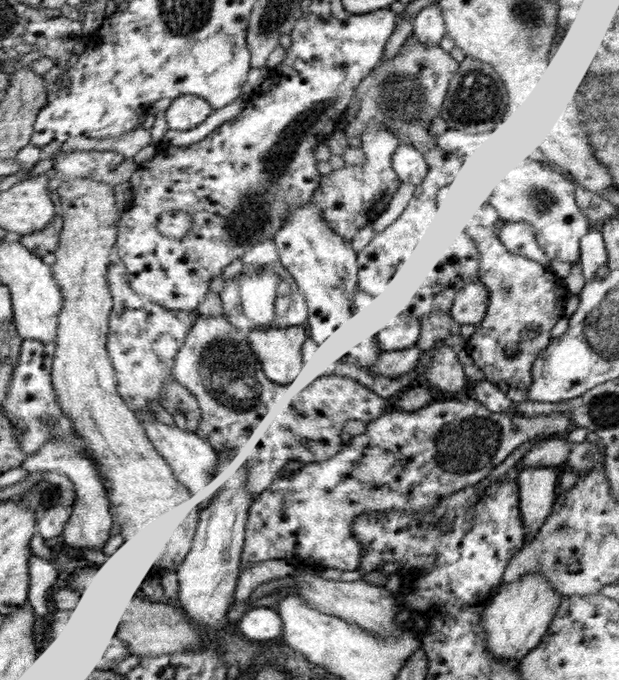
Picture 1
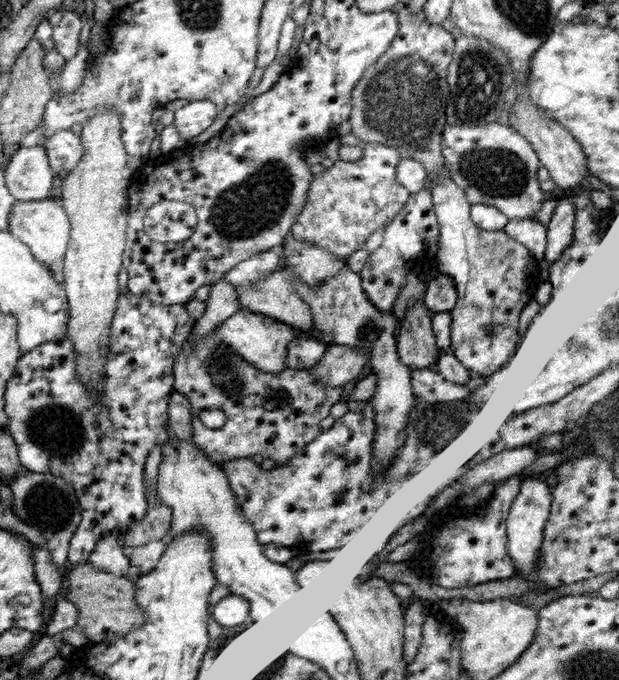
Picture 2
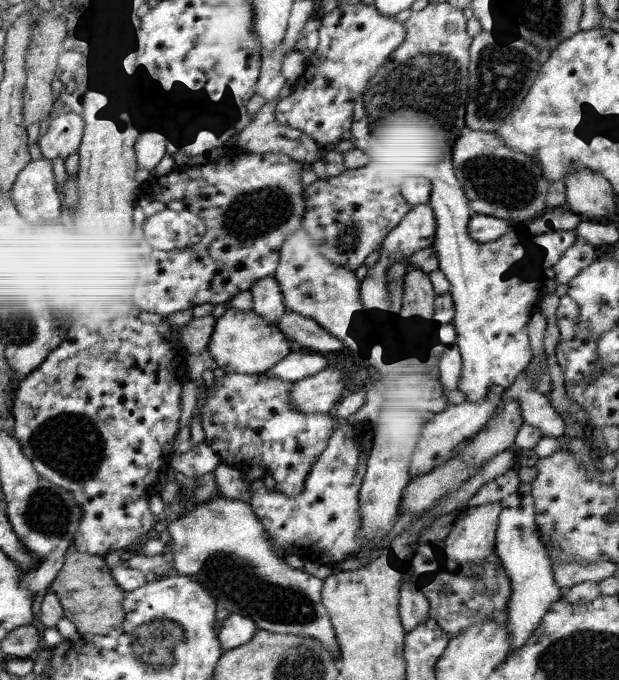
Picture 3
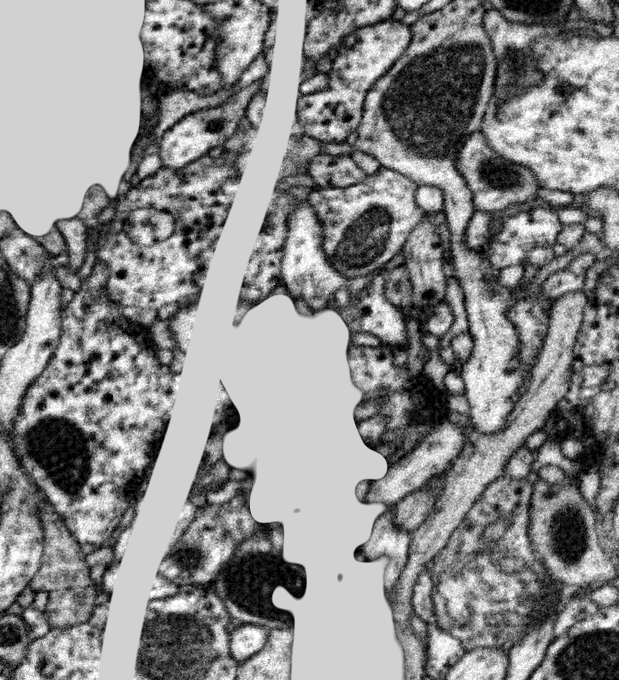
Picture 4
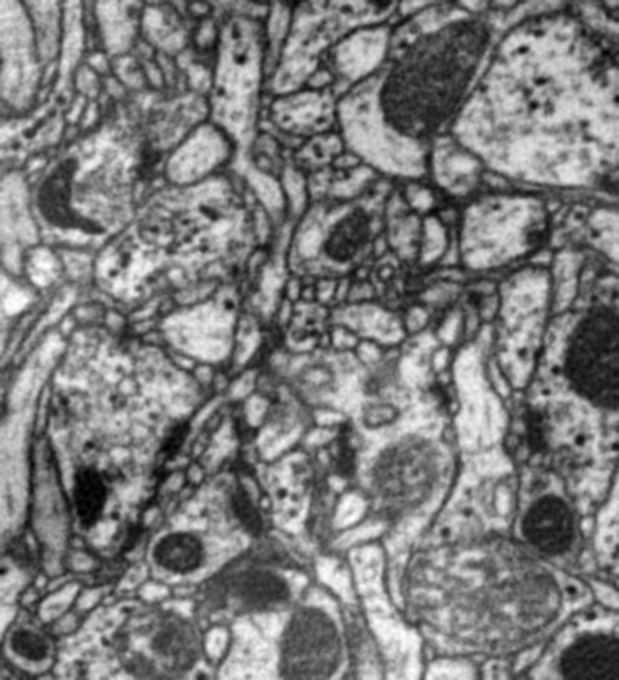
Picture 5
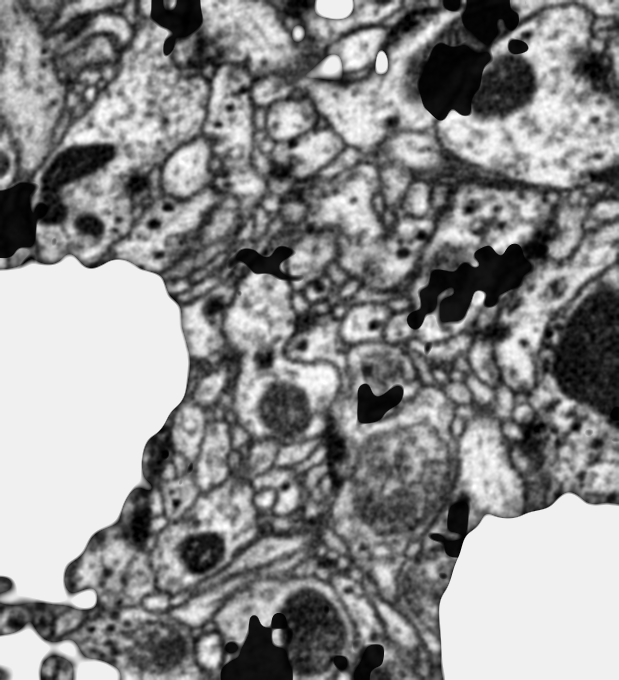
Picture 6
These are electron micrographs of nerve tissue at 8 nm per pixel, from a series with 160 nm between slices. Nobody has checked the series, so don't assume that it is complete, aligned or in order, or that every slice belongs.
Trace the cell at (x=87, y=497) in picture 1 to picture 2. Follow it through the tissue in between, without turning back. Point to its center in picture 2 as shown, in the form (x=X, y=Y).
(x=108, y=555)

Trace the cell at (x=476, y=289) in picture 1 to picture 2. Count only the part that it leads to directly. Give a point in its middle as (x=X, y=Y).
(x=440, y=296)

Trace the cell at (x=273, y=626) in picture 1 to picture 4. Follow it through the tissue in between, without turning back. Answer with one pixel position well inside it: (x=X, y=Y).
(x=248, y=640)

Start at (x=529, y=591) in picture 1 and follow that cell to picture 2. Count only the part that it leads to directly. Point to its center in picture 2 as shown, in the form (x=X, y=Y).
(x=495, y=633)

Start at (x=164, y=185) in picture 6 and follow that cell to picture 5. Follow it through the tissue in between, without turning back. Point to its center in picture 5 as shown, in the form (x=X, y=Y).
(x=206, y=148)

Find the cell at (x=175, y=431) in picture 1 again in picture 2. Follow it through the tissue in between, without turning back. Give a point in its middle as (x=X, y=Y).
(x=201, y=500)

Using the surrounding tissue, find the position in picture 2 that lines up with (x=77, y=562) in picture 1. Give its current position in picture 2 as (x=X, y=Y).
(x=92, y=574)

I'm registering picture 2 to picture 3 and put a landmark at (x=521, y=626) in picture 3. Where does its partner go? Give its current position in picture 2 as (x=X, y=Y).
(x=530, y=634)

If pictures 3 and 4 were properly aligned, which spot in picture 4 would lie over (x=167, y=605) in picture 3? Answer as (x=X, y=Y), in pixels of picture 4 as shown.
(x=186, y=609)

